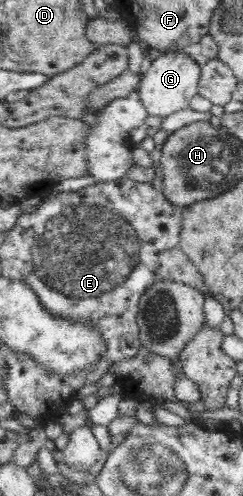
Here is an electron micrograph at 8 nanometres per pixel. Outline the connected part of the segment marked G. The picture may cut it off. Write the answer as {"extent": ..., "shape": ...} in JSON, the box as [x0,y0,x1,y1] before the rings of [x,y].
{"extent":[136,47,200,118],"shape":[[[180,47],[163,51],[155,59],[148,59],[150,68],[141,78],[139,88],[136,90],[139,99],[149,116],[161,118],[169,117],[179,110],[190,108],[190,101],[199,94],[200,65],[188,54],[186,49]]]}

